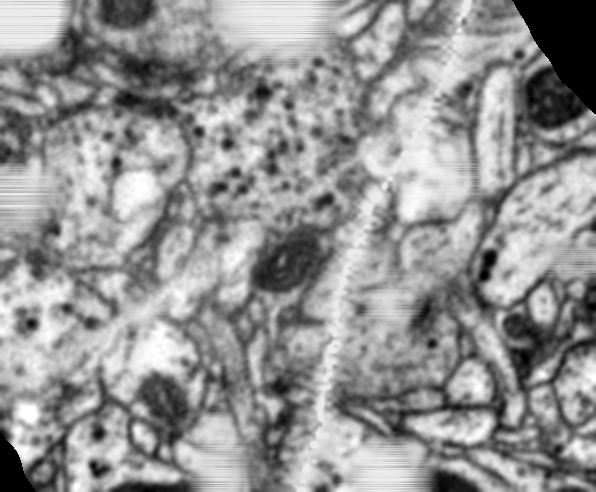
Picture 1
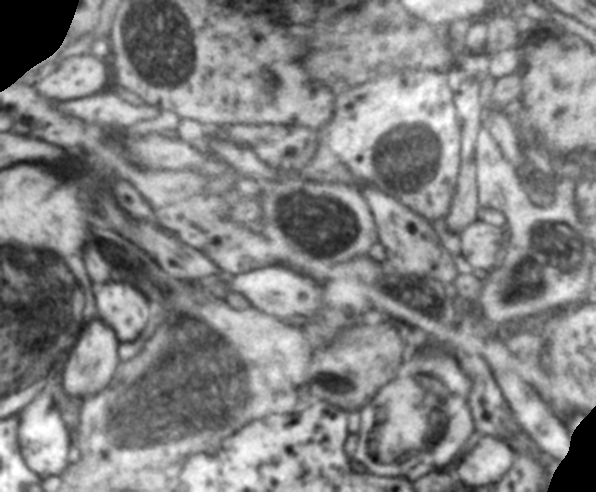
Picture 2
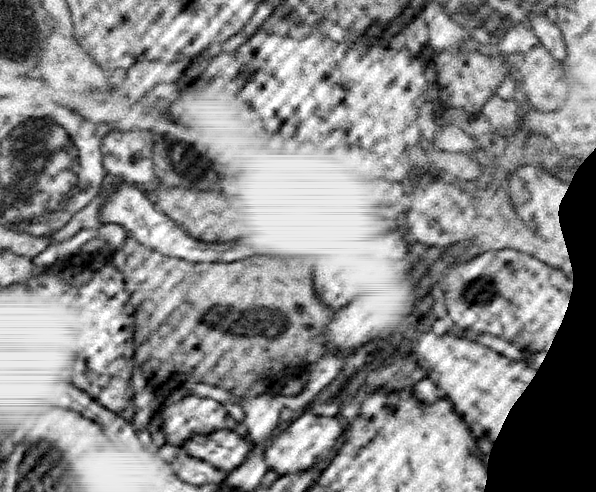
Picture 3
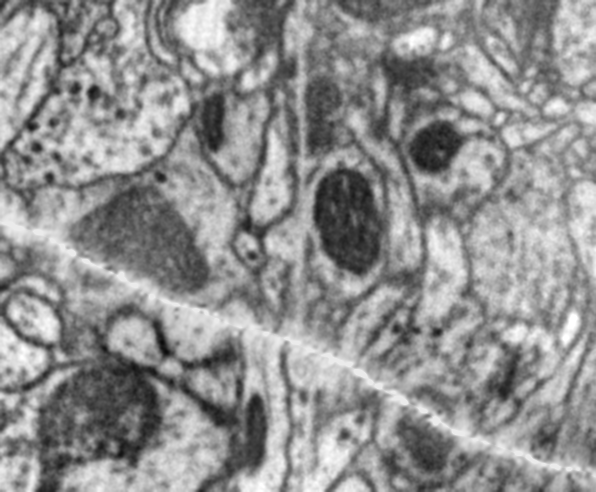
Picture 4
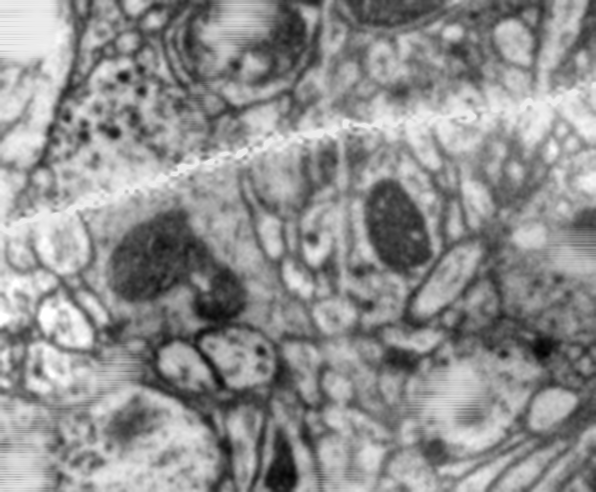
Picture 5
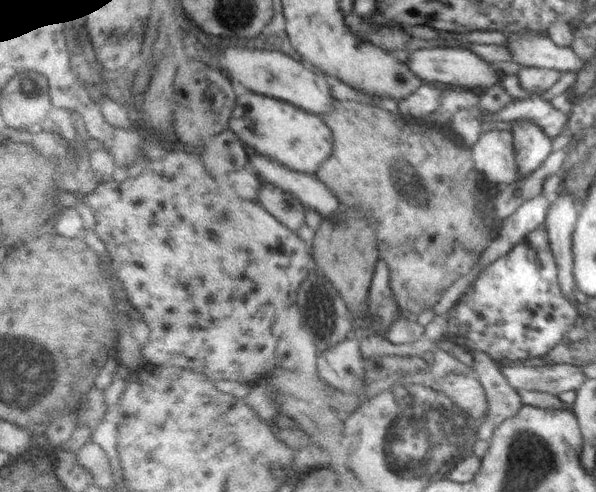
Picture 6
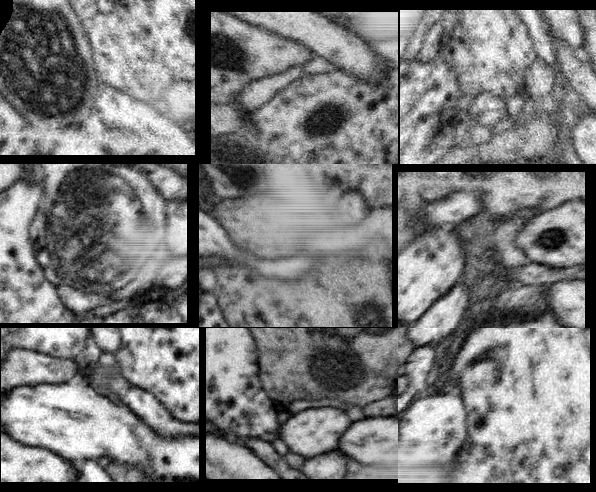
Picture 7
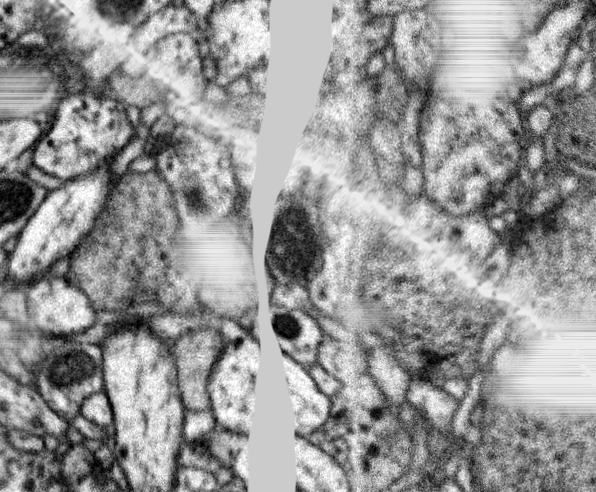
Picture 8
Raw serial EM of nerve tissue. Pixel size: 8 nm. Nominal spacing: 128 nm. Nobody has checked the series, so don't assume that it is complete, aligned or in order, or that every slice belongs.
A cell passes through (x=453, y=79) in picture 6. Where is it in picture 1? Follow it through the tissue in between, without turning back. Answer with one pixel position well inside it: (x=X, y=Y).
(x=543, y=307)

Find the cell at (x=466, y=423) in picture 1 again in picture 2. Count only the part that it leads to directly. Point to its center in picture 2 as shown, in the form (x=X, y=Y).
(x=45, y=446)

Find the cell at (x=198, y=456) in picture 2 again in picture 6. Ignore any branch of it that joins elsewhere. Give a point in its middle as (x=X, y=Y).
(x=517, y=312)

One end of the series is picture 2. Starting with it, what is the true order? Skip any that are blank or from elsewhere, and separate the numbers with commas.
2, 4, 5, 7, 3, 6, 1, 8

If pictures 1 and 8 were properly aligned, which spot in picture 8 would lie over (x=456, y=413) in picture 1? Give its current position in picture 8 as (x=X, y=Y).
(x=44, y=261)

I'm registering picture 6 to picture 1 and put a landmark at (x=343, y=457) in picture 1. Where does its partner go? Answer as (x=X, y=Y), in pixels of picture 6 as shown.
(x=529, y=296)

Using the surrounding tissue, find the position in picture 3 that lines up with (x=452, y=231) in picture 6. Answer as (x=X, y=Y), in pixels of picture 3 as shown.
(x=174, y=335)

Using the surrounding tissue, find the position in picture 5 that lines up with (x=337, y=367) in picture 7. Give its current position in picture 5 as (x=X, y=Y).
(x=140, y=266)

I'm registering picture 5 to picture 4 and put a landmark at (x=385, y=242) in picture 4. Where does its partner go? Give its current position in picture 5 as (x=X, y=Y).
(x=427, y=246)

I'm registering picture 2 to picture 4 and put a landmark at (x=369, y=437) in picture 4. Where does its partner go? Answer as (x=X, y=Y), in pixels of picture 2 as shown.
(x=126, y=91)

